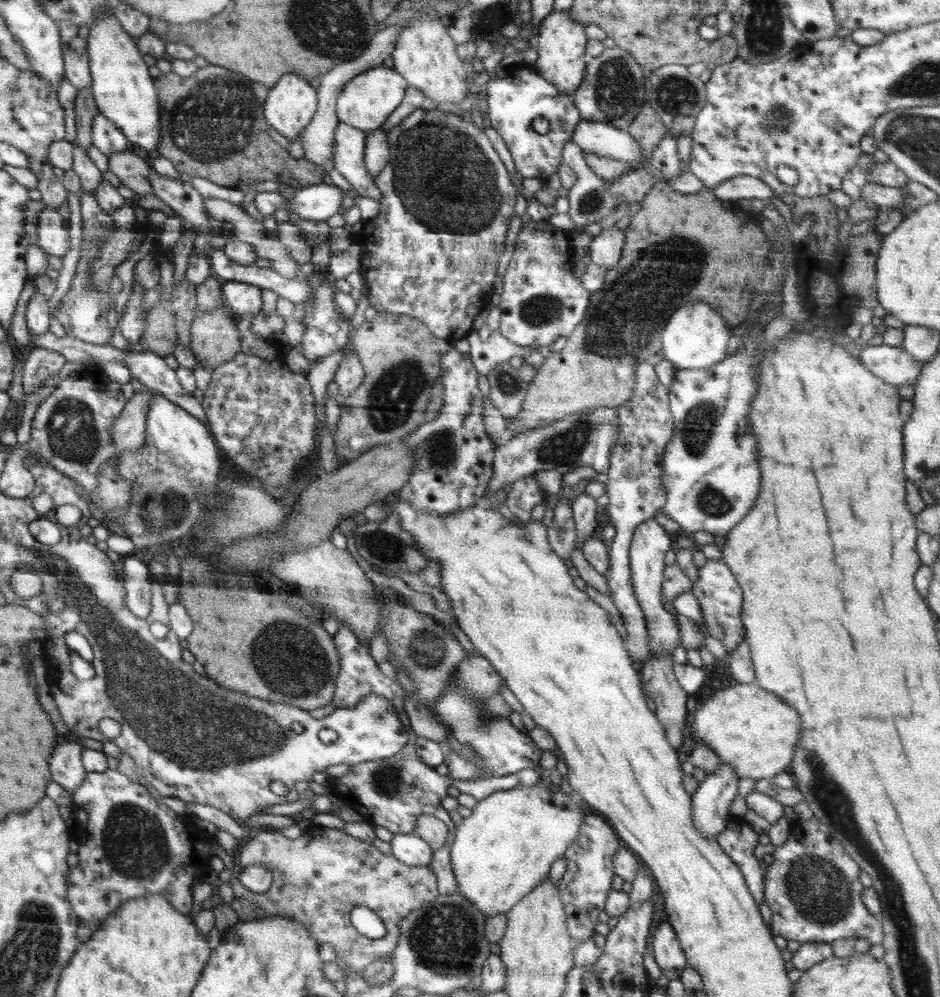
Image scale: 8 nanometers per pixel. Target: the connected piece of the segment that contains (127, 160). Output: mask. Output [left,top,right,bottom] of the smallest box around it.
[108,148,153,197]

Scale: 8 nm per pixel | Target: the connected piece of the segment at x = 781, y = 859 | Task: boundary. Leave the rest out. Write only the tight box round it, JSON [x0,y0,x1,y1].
[763,817,884,946]

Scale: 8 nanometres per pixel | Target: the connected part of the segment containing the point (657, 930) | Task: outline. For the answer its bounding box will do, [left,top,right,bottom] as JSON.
[651,922,689,980]

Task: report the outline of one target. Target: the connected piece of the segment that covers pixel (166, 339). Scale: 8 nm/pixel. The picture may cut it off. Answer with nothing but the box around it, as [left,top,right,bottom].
[142,302,179,356]

